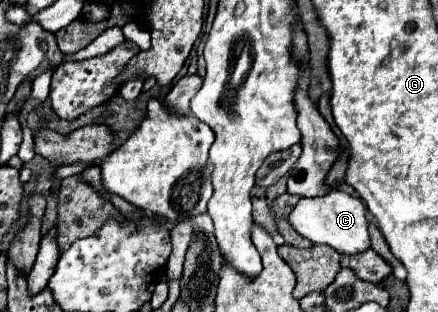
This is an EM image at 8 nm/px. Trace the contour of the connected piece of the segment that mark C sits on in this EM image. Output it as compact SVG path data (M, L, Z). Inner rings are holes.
M332 190L326 196L300 200L298 206L290 214L290 222L312 244L326 244L334 248L338 254L354 256L370 248L368 218L366 218L364 202L358 196L350 196L340 190Z

